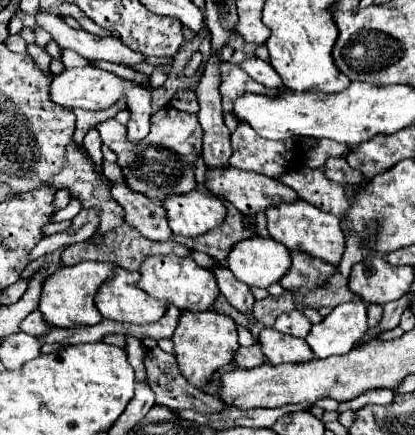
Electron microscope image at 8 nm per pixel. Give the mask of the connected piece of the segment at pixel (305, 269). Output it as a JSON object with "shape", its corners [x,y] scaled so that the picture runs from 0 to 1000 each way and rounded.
{"shape":[[[696,577],[701,582],[701,614],[682,641],[672,641],[672,655],[682,664],[759,664],[788,646],[793,632],[802,632],[812,618],[764,591],[745,591],[725,577]]]}

